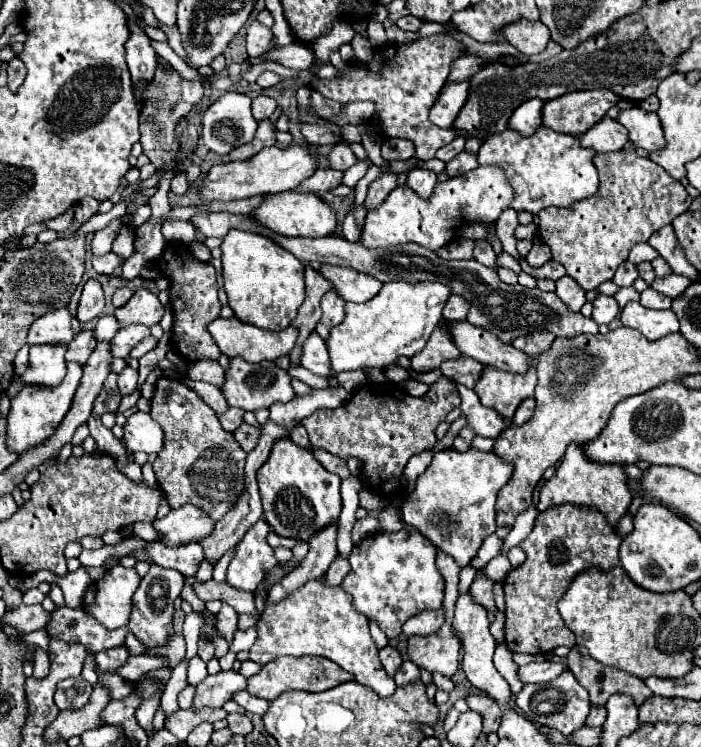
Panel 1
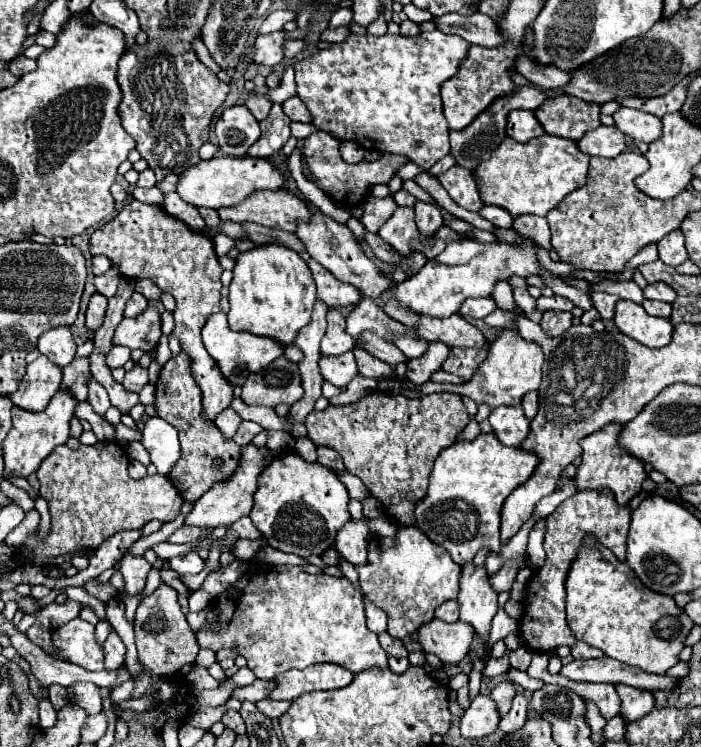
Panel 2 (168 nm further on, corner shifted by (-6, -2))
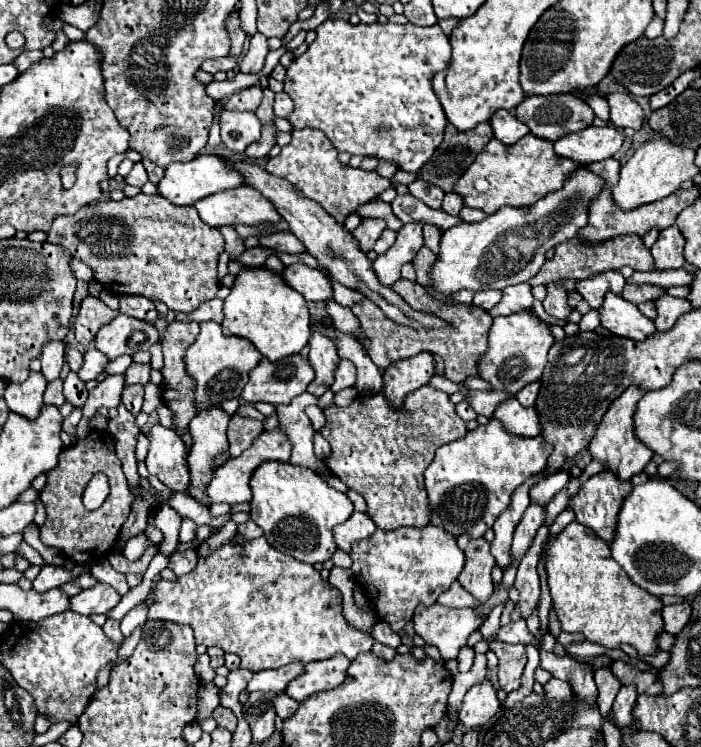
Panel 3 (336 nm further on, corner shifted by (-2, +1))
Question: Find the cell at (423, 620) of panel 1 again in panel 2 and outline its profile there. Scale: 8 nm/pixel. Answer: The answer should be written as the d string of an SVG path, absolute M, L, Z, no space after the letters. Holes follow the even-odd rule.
M449 600L445 604L441 604L437 610L435 610L435 616L443 622L457 622L459 620L459 608L457 608L457 602L455 600Z

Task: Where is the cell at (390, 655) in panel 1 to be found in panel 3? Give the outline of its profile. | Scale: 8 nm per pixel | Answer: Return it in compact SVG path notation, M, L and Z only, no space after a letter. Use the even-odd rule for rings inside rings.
M379 621L375 627L373 627L373 631L371 631L371 635L373 635L373 639L375 641L379 641L379 643L383 643L383 645L387 645L387 647L399 647L401 645L401 637L389 627L389 623L385 623L385 621Z

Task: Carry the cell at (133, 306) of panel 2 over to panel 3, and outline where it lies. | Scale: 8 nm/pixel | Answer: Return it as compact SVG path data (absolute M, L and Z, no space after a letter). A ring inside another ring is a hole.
M137 295L135 297L119 297L119 311L133 319L147 321L147 323L155 323L155 319L159 315L155 305L149 299L143 299Z

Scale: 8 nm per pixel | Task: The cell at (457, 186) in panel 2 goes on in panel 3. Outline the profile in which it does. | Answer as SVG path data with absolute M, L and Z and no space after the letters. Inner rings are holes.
M457 193L445 195L443 205L441 205L441 209L443 209L445 213L449 213L449 215L459 215L461 207L463 207L463 199L461 199L461 195L457 195Z

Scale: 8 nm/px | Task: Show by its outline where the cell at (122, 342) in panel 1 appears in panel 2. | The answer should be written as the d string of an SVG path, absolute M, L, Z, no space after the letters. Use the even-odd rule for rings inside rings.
M113 346L107 354L107 366L109 368L119 368L125 366L125 362L131 358L131 350L127 346Z

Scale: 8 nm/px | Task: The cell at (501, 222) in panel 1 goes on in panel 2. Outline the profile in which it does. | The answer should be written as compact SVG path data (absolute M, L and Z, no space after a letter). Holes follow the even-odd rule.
M483 206L479 214L487 220L491 220L493 224L497 224L499 228L511 228L513 220L515 220L505 208L499 208L499 206Z

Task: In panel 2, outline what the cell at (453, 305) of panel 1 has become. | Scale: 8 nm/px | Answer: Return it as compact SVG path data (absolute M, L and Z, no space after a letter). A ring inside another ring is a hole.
M467 298L461 308L459 314L463 318L485 318L489 312L495 310L495 302L493 298Z

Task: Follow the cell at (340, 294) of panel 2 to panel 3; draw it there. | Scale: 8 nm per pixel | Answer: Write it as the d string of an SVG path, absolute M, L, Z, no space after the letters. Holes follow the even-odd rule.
M303 263L289 265L281 271L281 277L289 287L293 287L297 293L305 297L305 301L325 301L331 297L331 285L329 277L319 273L317 269L311 269Z

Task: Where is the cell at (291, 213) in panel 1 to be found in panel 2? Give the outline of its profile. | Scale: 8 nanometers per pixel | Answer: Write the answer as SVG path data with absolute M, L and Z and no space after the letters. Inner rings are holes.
M257 190L247 196L241 204L219 208L219 218L231 222L255 222L269 228L279 228L285 232L295 232L299 220L309 222L311 210L305 200L297 198L293 192L281 190Z

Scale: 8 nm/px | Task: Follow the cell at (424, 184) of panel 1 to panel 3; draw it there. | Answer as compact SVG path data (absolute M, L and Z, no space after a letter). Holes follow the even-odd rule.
M407 223L397 231L397 241L395 245L379 255L373 261L373 271L379 275L379 283L387 283L393 285L399 277L401 277L401 267L405 263L409 263L415 253L423 247L423 223Z

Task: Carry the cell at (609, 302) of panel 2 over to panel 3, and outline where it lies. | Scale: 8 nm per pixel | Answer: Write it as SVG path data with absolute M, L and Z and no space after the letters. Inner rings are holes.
M601 271L585 281L577 281L575 289L583 295L583 299L593 307L599 309L603 303L605 293L615 293L621 295L625 287L625 277L619 271Z

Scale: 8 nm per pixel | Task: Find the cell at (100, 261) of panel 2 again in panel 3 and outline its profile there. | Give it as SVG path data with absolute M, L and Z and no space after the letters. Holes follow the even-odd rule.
M71 259L71 271L73 271L75 279L79 279L79 281L89 283L89 281L93 279L91 269L89 269L89 267L87 267L83 261L79 261L79 259Z

